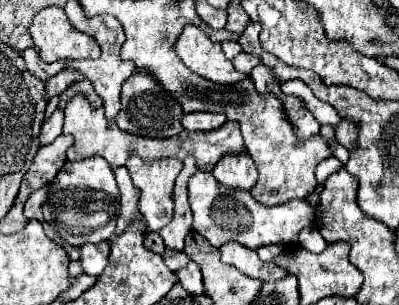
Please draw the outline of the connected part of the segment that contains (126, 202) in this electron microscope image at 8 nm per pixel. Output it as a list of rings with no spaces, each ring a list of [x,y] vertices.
[[[118,167],[114,169],[116,175],[116,183],[120,189],[120,217],[118,217],[118,225],[116,225],[116,235],[120,235],[124,231],[124,227],[128,227],[134,219],[142,219],[140,211],[138,211],[138,191],[132,185],[130,173],[126,167]]]

